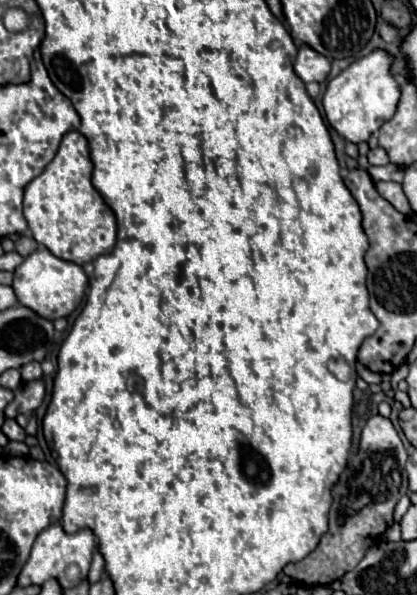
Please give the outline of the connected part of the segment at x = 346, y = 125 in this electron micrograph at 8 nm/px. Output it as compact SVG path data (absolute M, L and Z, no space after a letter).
M374 50L368 56L352 62L346 70L342 70L336 78L328 82L326 94L322 98L326 118L330 126L346 140L346 142L368 142L370 134L376 132L394 112L394 102L400 100L400 86L396 78L388 72L390 56L384 50Z

